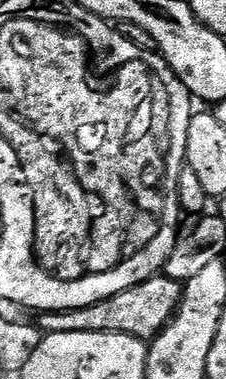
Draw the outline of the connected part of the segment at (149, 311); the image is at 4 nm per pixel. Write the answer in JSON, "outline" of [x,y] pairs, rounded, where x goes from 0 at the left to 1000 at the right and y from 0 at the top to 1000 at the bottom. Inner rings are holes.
{"outline":[[[730,726],[681,728],[535,776],[518,776],[478,792],[412,797],[412,807],[376,807],[341,818],[288,818],[283,823],[199,823],[168,836],[164,858],[195,881],[292,881],[341,873],[447,873],[447,876],[531,876],[535,881],[584,884],[637,902],[673,900],[774,828],[774,815],[805,786],[814,752],[788,739],[752,739]]]}

